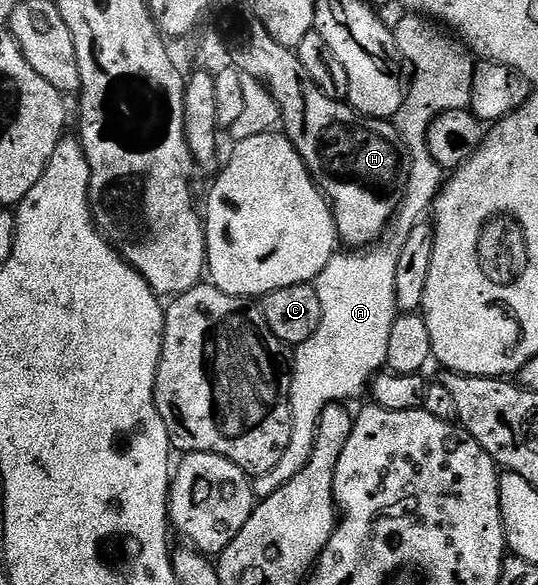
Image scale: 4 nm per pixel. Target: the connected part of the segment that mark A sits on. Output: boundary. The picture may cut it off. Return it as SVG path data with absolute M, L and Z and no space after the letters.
M406 16L410 18L402 18L398 22L398 26L393 27L393 34L399 44L399 50L403 57L408 60L409 65L412 67L412 81L409 85L409 94L403 102L403 106L400 108L397 115L392 119L394 126L398 130L398 137L402 139L405 149L409 151L408 158L408 173L406 176L406 184L404 187L404 193L402 201L398 207L398 213L395 214L393 223L388 233L377 244L369 248L358 248L353 252L346 252L350 254L342 254L343 252L335 252L328 260L328 264L323 270L321 270L317 278L313 281L313 286L316 288L316 292L320 296L320 328L316 328L316 332L311 336L303 346L297 347L292 354L292 373L290 375L290 407L292 408L292 436L288 440L288 448L284 448L284 456L280 456L280 464L276 464L276 468L272 468L272 472L264 472L257 475L253 479L252 485L254 487L255 499L261 500L272 496L272 492L277 492L279 488L284 488L284 484L288 484L288 480L292 480L292 476L296 476L296 472L300 472L300 468L304 468L304 464L308 464L308 460L312 456L312 448L314 447L314 437L316 436L316 428L318 427L318 421L320 420L320 412L324 412L324 408L328 408L334 402L340 402L343 404L349 403L349 398L358 398L361 394L367 393L368 387L374 380L374 375L379 373L386 366L386 357L388 356L388 335L392 332L392 324L395 318L398 317L399 311L396 302L396 289L395 289L395 277L396 277L396 264L397 257L400 256L404 242L408 238L408 232L412 232L412 228L418 223L419 220L425 219L427 215L431 213L432 207L438 197L438 191L442 189L444 185L444 171L442 167L436 164L436 160L432 160L432 156L428 152L426 147L426 137L430 131L430 126L436 121L439 116L445 110L464 110L470 105L470 97L472 96L472 88L474 87L474 67L476 65L476 58L473 53L468 49L465 42L459 40L457 37L451 36L449 38L447 31L443 29L441 25L435 24L429 17L426 16Z

